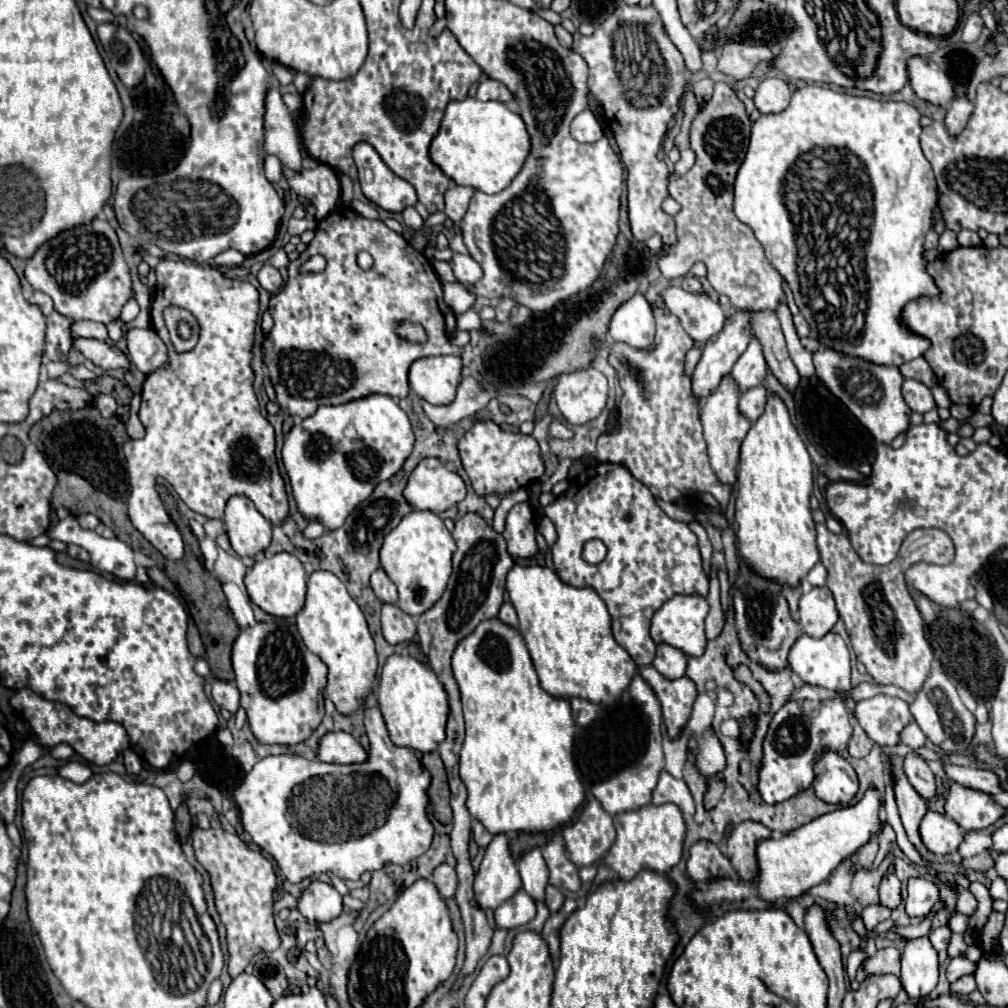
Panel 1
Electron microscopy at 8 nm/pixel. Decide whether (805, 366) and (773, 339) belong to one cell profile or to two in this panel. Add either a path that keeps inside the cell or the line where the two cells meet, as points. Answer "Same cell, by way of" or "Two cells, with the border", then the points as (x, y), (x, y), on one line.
Two cells, with the border (775, 311), (780, 321), (788, 353), (790, 355), (790, 358), (792, 359), (792, 362), (794, 362), (801, 379)

